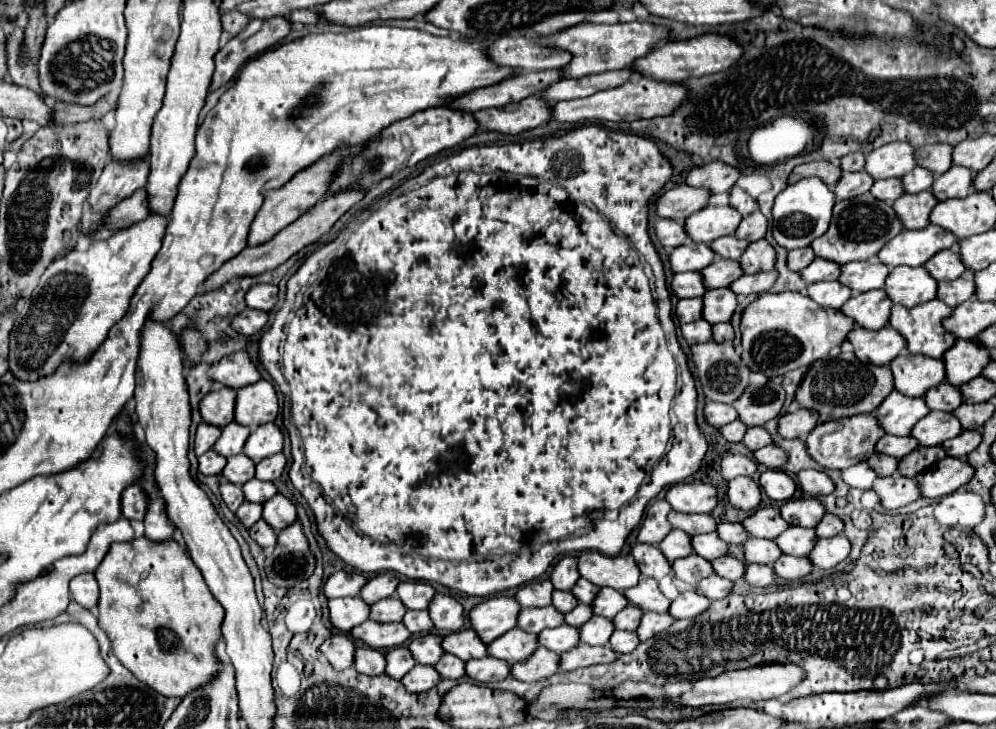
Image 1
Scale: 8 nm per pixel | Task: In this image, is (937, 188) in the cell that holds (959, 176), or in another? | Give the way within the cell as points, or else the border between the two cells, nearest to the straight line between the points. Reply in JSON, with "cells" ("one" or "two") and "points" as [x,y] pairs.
{"cells":"one","points":[[947,182]]}

